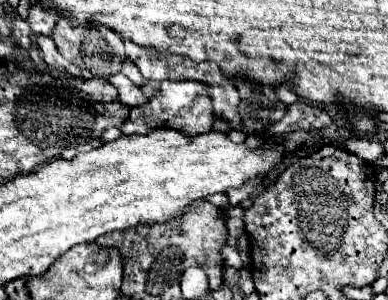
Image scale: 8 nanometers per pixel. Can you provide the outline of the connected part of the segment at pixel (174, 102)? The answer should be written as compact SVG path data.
M181 80L181 82L161 82L157 94L141 106L131 108L129 120L121 126L123 134L147 134L147 130L155 126L175 126L181 128L185 134L203 134L211 130L213 126L213 100L209 96L209 86L203 82L191 82L191 80Z

